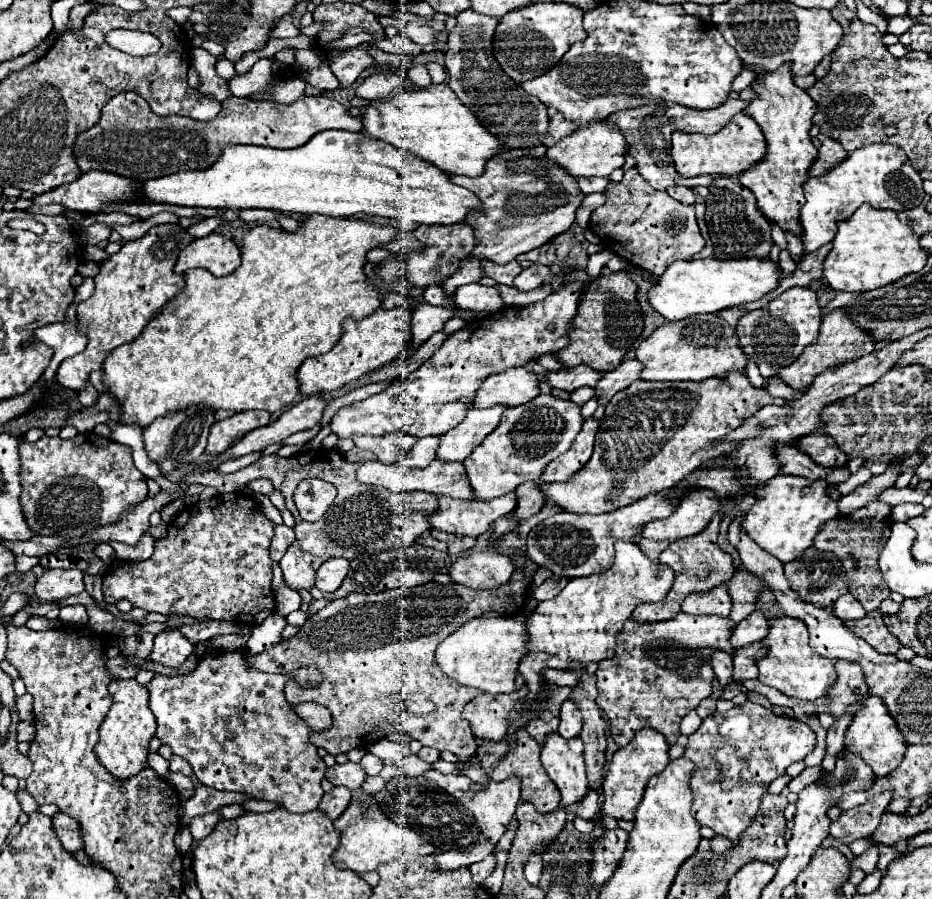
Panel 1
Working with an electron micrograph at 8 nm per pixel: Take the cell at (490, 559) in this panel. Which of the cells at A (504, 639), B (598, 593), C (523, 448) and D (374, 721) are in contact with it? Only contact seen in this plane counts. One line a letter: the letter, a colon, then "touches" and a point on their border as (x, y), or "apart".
A: apart
B: apart
C: apart
D: touches (487, 588)

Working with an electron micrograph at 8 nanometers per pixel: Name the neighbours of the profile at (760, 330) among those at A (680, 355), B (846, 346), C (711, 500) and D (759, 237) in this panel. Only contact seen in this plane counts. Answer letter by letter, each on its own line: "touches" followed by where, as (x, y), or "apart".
A: touches (738, 344)
B: touches (803, 348)
C: apart
D: apart

